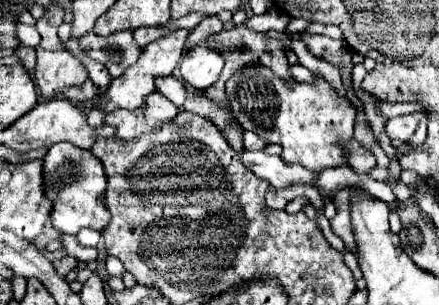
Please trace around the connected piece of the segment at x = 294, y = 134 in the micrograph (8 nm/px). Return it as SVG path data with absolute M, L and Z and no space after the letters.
M251 63L245 69L239 69L229 81L227 81L227 97L229 97L229 107L233 117L241 123L245 131L253 131L259 137L277 143L283 147L283 161L285 163L297 163L313 173L319 173L329 167L341 167L347 165L341 141L351 141L353 137L353 121L355 121L355 107L351 107L345 99L341 99L327 81L323 81L317 75L315 85L305 85L305 83L285 83L281 81L273 71L269 71L263 65Z

